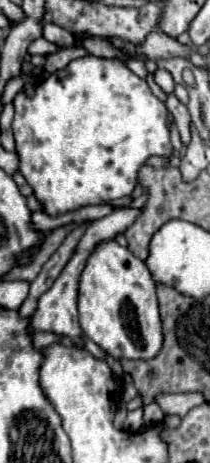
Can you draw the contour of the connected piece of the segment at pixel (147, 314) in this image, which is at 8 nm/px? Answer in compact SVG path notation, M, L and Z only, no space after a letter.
M117 241L101 243L87 261L79 283L79 325L83 329L83 335L95 341L113 359L153 359L163 347L155 281L151 279L147 265L131 255L131 251L127 247L121 247Z

